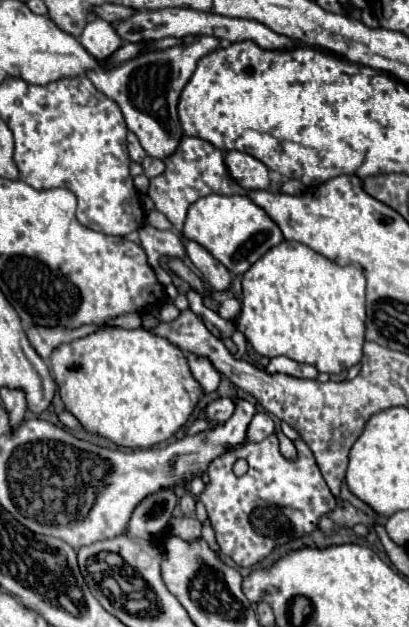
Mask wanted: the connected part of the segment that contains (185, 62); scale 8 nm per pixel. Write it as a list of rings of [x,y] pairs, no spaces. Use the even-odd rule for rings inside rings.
[[[188,35],[188,37],[182,37],[182,43],[178,47],[152,51],[116,67],[96,67],[96,69],[90,69],[86,77],[92,81],[92,85],[98,91],[102,91],[108,99],[118,103],[118,107],[124,113],[128,129],[134,131],[142,149],[150,157],[164,161],[168,159],[168,155],[176,153],[176,147],[180,145],[180,139],[184,137],[182,127],[178,123],[178,115],[176,115],[180,91],[192,77],[198,59],[218,49],[220,45],[222,41],[210,35]]]

